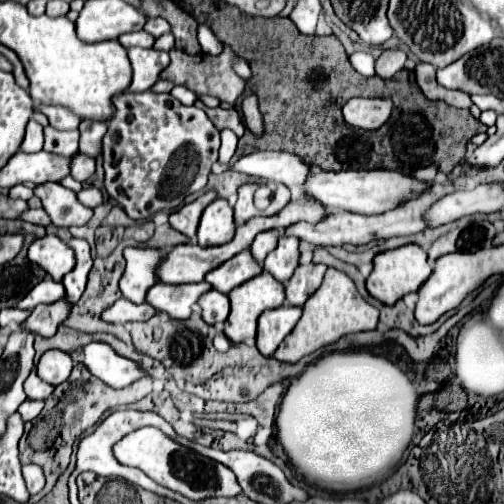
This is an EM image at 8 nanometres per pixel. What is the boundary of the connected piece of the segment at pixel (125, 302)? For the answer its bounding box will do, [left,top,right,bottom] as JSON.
[103,297,157,323]

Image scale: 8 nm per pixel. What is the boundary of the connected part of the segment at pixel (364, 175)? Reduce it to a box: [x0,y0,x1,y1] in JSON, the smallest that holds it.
[305,169,429,215]

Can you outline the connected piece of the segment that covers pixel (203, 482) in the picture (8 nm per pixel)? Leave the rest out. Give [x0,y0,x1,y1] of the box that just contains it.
[113,427,241,501]

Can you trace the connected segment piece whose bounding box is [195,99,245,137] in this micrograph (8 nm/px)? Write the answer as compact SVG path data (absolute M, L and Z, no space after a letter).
M199 99L195 101L195 105L207 113L207 117L213 121L213 125L215 125L219 131L221 131L221 129L231 129L237 137L241 137L241 135L245 133L245 127L243 127L243 123L241 123L241 119L239 119L239 115L237 115L235 109L221 109L221 107L209 109L209 107L205 107Z

